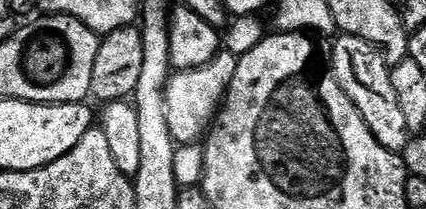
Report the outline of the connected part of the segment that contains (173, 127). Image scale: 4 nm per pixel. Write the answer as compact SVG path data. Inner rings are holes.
M221 50L217 56L210 58L210 62L206 62L206 66L176 70L168 77L164 91L166 118L172 139L177 145L195 144L211 129L212 121L224 103L230 82L234 82L237 59L234 53Z

